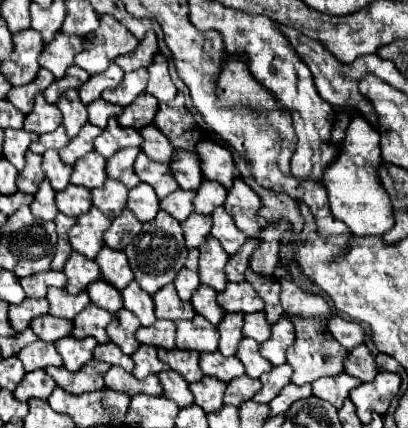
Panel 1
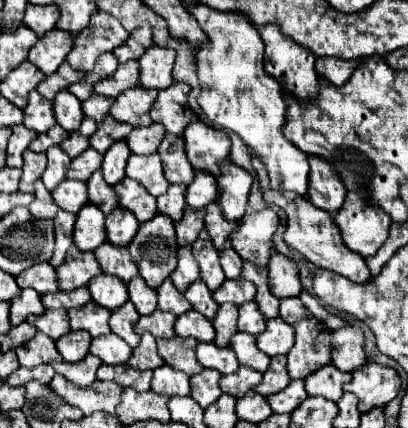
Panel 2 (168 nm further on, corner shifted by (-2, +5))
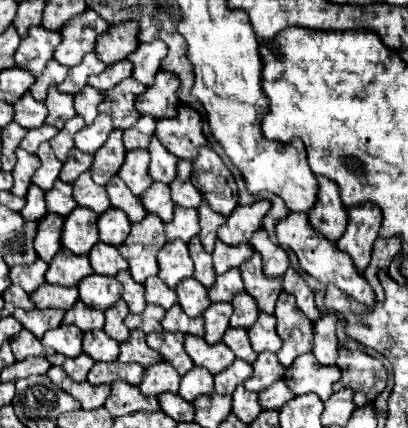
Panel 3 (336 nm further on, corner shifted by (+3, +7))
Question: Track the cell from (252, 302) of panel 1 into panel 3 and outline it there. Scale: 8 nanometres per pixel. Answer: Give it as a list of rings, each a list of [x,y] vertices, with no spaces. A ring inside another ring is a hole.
[[[232,268],[226,274],[216,276],[216,284],[208,290],[208,298],[212,302],[230,302],[238,292],[244,292],[244,282],[240,270]]]

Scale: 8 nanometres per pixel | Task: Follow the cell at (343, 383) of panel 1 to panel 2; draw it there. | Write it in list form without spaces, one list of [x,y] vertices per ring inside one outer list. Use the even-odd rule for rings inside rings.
[[[333,364],[325,366],[325,370],[317,370],[305,378],[305,390],[309,396],[323,396],[331,402],[337,402],[343,396],[343,384],[351,380],[349,372],[341,372]]]

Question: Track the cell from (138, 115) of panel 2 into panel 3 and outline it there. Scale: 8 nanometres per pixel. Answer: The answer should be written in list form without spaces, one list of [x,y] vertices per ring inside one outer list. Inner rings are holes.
[[[134,78],[122,80],[122,84],[116,84],[116,88],[102,94],[104,100],[98,110],[112,118],[114,128],[126,130],[140,118],[140,114],[134,108],[134,100],[140,92],[144,92],[144,88],[146,86],[136,82]]]

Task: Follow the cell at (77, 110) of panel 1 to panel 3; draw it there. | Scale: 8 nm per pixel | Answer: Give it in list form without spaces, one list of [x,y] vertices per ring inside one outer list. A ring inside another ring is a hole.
[[[48,88],[48,98],[46,98],[46,106],[48,106],[48,116],[46,116],[46,124],[56,126],[58,130],[64,126],[66,120],[76,116],[74,104],[72,104],[72,96],[58,92],[58,88]]]

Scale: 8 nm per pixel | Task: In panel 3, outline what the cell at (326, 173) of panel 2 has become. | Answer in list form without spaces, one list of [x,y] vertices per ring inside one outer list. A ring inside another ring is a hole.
[[[320,176],[318,184],[318,202],[312,208],[312,212],[308,212],[308,220],[316,232],[320,232],[330,242],[336,242],[348,226],[348,212],[332,180]]]

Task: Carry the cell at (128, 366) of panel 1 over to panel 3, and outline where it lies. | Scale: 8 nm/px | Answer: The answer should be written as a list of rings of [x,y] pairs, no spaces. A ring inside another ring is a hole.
[[[104,330],[84,334],[84,352],[96,362],[112,362],[118,358],[118,342],[108,338]]]

